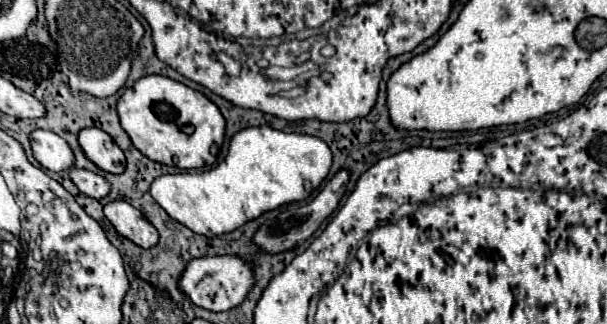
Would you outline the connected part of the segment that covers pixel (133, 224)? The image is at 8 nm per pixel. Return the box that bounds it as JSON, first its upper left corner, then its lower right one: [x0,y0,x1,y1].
[103,201,159,247]

